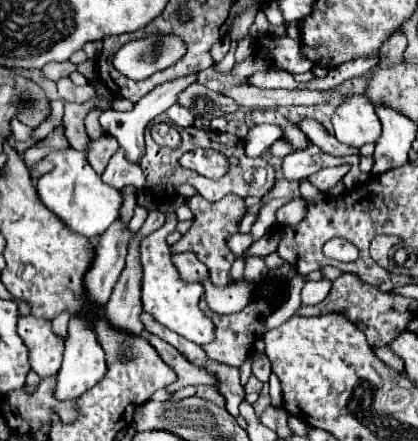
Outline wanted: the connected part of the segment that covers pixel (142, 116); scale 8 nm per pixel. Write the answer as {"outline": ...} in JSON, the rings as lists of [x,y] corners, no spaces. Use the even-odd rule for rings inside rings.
{"outline":[[[188,75],[188,77],[182,77],[182,79],[174,79],[174,81],[162,83],[162,85],[158,85],[154,91],[150,91],[148,95],[144,95],[144,97],[134,105],[134,109],[128,111],[128,113],[120,113],[120,111],[114,111],[114,109],[102,111],[102,115],[100,115],[100,125],[106,127],[106,131],[112,133],[112,135],[118,139],[118,143],[120,143],[120,147],[126,151],[126,159],[130,159],[130,163],[136,163],[136,165],[138,165],[140,159],[142,159],[142,155],[144,155],[144,129],[146,129],[146,125],[148,125],[156,115],[164,113],[170,105],[174,105],[174,103],[176,103],[176,95],[178,95],[180,91],[184,91],[190,83],[194,83],[194,75]]]}

